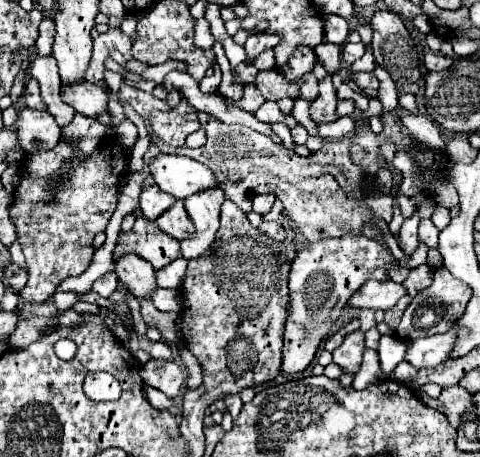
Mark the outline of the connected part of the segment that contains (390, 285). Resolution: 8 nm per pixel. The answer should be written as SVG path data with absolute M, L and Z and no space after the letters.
M369 280L349 298L347 304L353 306L353 308L359 308L359 310L361 308L389 310L405 294L407 294L407 290L403 288L403 284L397 284L393 280L387 280L387 282Z

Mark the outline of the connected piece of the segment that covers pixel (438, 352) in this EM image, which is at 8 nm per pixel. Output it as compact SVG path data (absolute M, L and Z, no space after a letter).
M451 322L449 330L443 334L433 334L433 336L421 336L413 342L407 344L407 354L405 360L413 364L415 368L427 368L427 366L437 366L445 362L453 350L453 342L457 342L457 326L459 322Z

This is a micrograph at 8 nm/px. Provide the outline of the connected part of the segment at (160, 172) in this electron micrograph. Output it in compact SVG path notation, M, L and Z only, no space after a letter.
M159 154L151 162L151 174L157 186L177 200L185 200L197 192L217 186L213 170L183 156Z

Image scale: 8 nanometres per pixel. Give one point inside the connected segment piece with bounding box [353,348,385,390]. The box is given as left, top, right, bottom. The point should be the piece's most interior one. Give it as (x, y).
(369, 372)

